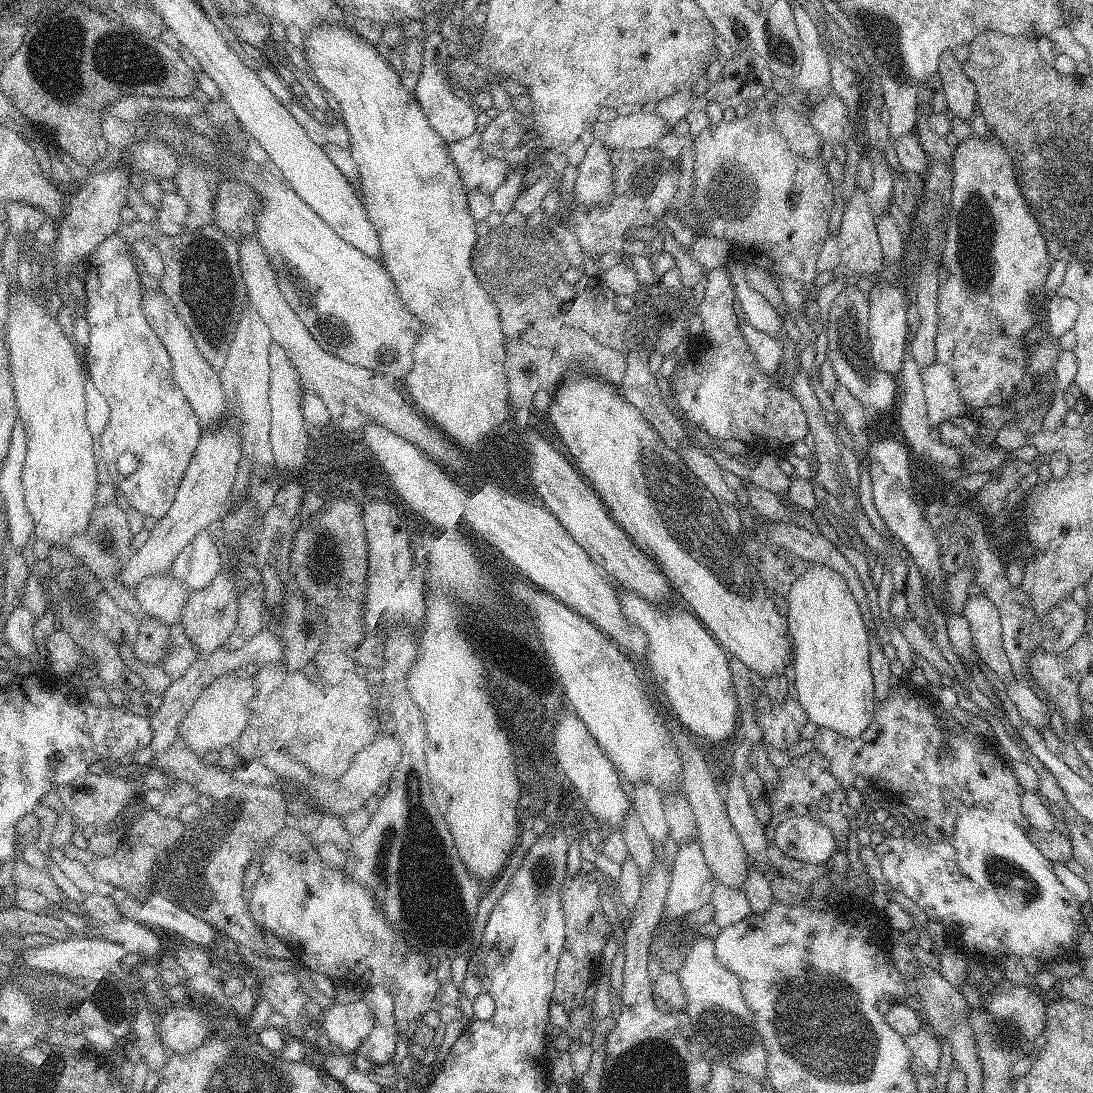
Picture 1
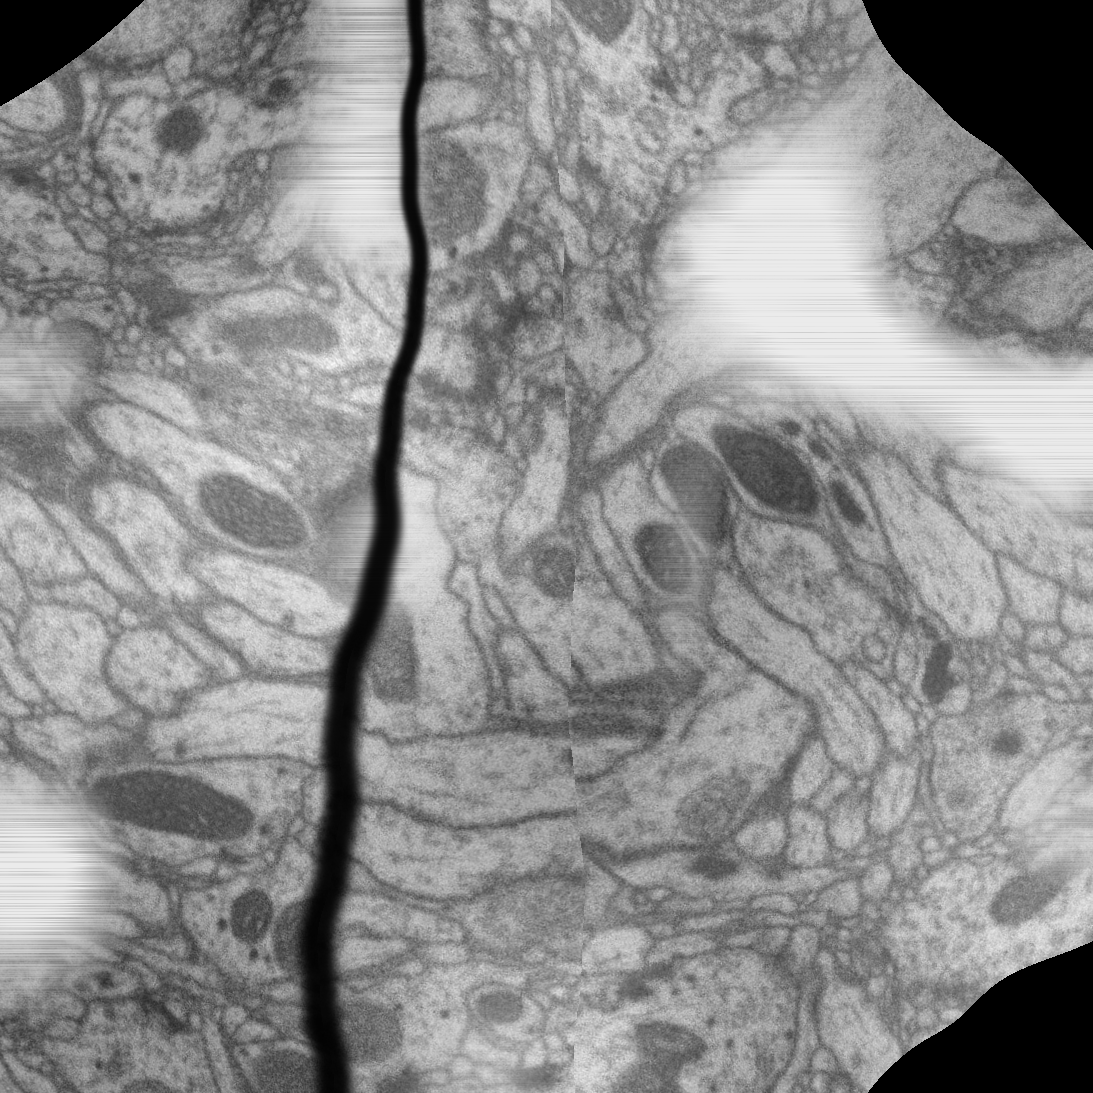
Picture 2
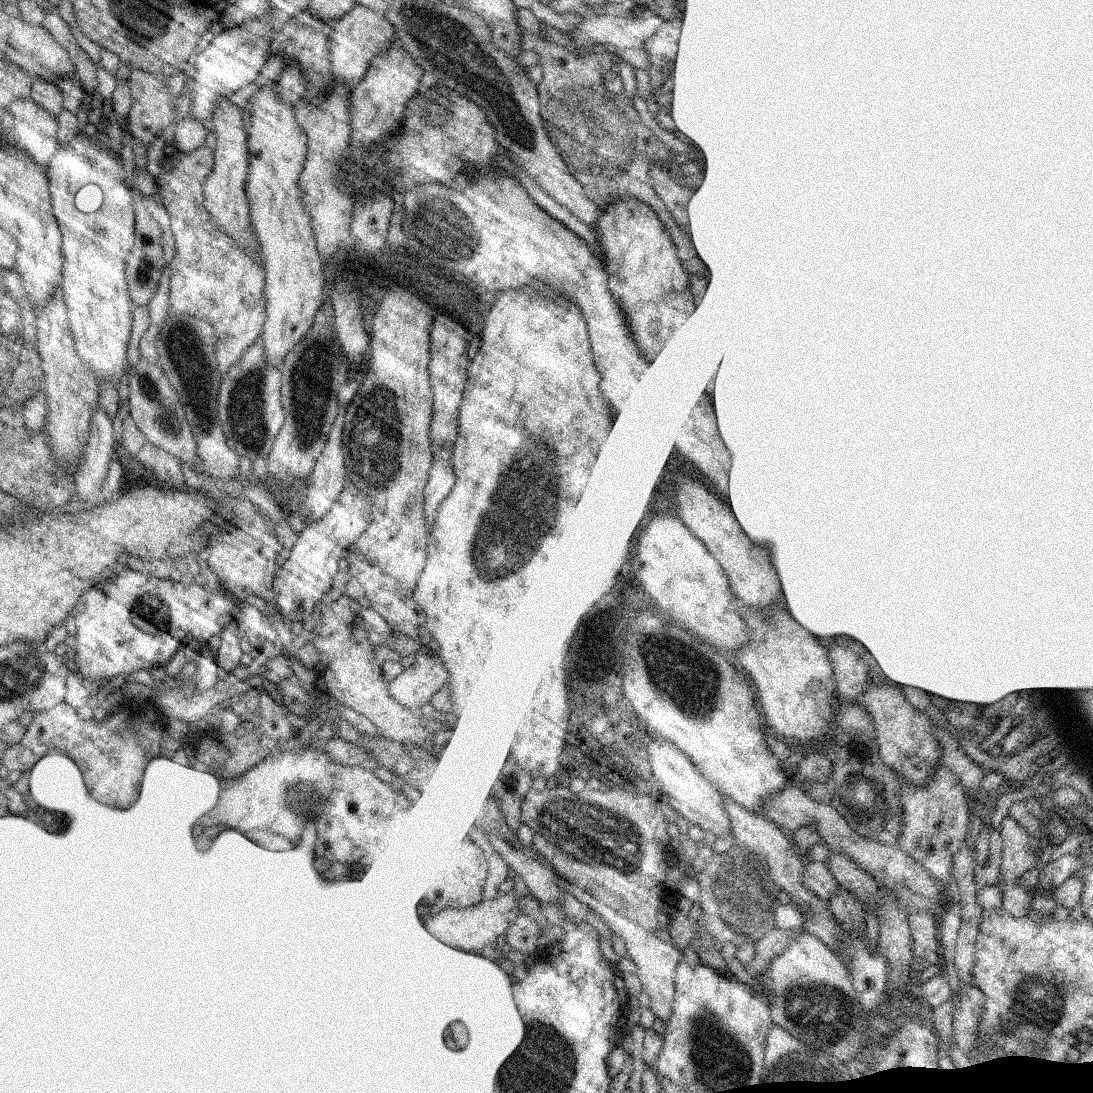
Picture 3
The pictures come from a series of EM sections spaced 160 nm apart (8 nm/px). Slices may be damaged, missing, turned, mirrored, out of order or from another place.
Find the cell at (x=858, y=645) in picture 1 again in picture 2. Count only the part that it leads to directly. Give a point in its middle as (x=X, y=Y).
(x=63, y=652)

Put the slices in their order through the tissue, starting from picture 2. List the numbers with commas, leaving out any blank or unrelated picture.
2, 3, 1

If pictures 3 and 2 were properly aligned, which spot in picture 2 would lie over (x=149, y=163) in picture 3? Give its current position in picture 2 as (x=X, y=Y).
(x=919, y=613)

